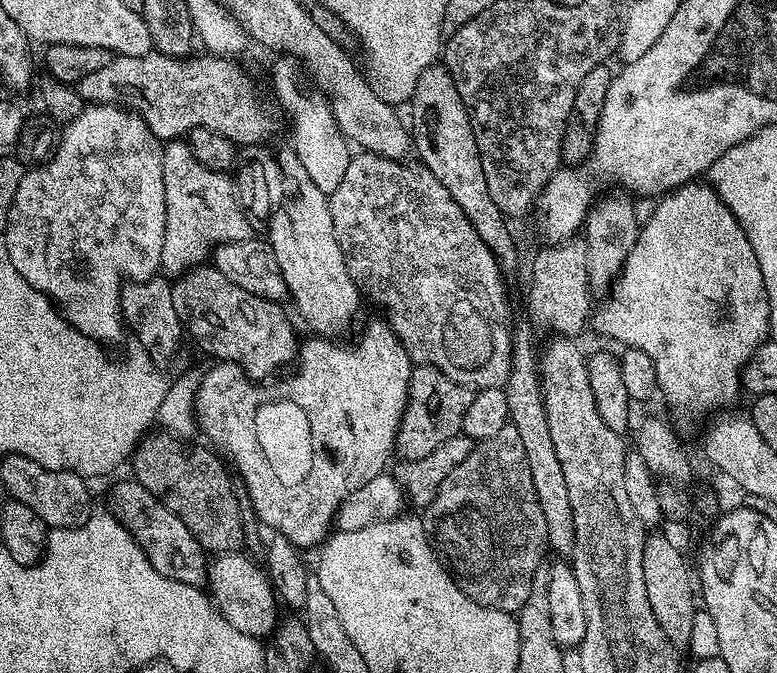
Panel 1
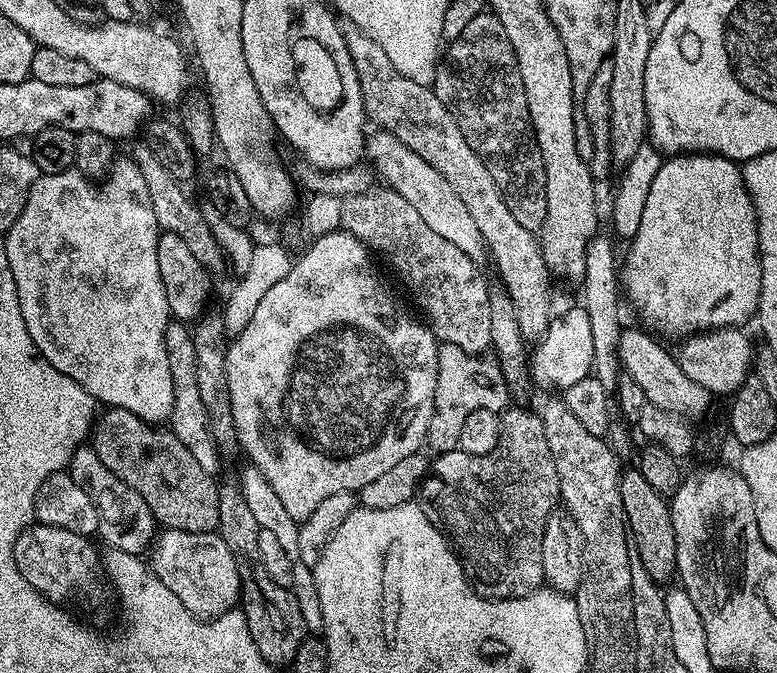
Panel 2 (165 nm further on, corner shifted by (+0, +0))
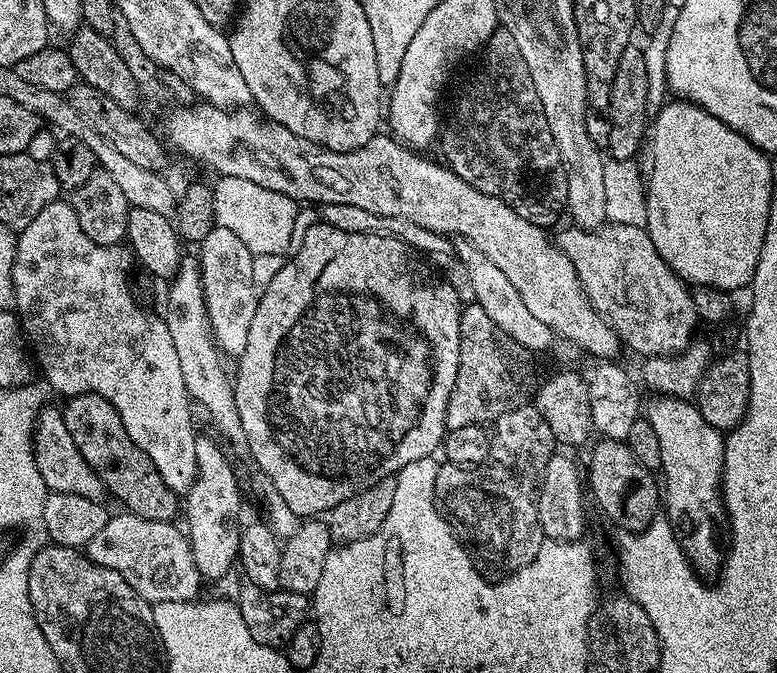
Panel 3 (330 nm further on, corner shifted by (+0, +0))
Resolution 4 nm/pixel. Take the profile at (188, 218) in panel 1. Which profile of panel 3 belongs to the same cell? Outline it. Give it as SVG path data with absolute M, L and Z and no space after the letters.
M231 237L232 248L208 248L201 247L198 252L198 263L200 265L200 295L206 306L208 324L212 328L212 339L216 341L216 347L220 349L225 357L238 358L242 350L246 350L246 338L250 335L250 322L254 322L254 310L258 310L260 292L258 284L256 288L256 268L253 254L246 248L241 239Z

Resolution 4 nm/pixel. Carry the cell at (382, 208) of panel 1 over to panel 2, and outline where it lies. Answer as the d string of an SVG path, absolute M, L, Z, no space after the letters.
M373 186L366 192L343 197L341 208L341 229L362 241L369 252L379 259L381 256L396 271L409 294L420 300L426 323L437 341L462 346L462 350L473 354L484 354L491 349L490 287L477 261L458 250L454 242L438 238L438 234L422 222L418 210L393 188Z

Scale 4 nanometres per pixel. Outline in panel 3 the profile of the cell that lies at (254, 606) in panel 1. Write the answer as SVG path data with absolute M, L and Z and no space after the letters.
M124 510L121 516L116 514L109 515L106 526L90 538L86 546L86 555L89 560L93 560L98 566L106 566L106 570L114 570L142 594L148 603L155 606L158 602L182 602L197 599L201 595L200 584L202 577L195 565L192 557L191 542L189 537L183 531L179 532L175 523L167 520L143 520L138 518L134 513Z

